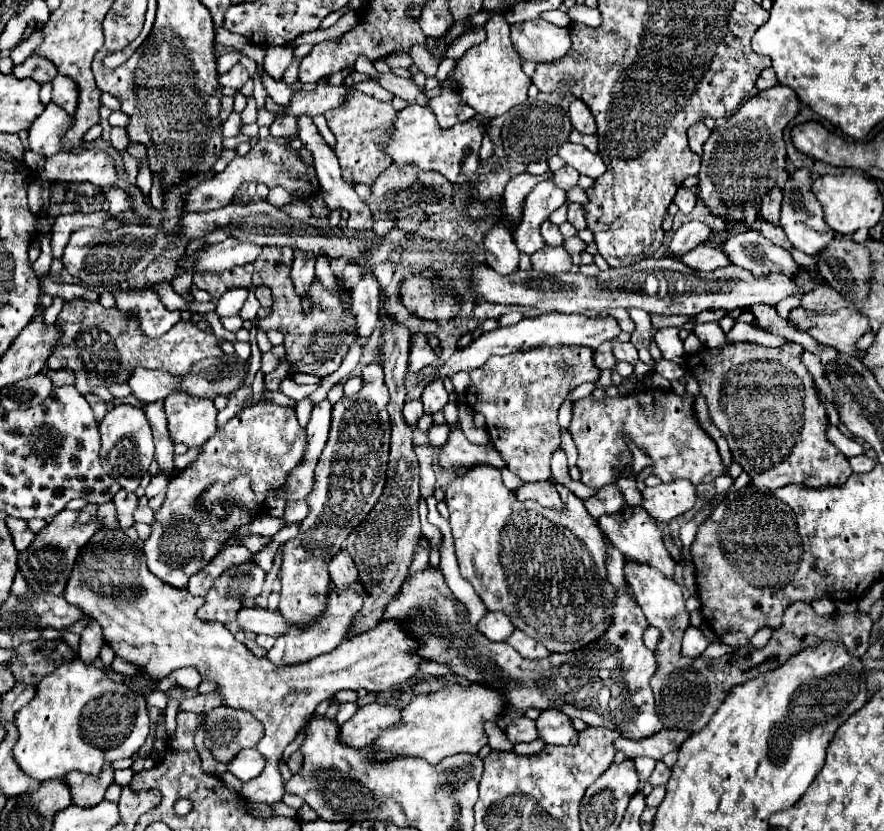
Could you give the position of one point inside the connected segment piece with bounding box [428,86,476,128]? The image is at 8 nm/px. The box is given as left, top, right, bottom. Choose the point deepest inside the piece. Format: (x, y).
(449, 109)

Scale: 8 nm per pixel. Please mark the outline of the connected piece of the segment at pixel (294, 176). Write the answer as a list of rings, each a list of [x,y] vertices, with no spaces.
[[[268,136],[264,140],[258,140],[258,144],[246,154],[246,156],[236,156],[222,174],[204,180],[184,202],[184,210],[186,212],[204,212],[204,210],[216,210],[222,208],[230,202],[230,198],[236,194],[236,190],[240,188],[242,182],[262,182],[268,188],[274,186],[282,186],[288,192],[298,192],[302,196],[316,196],[320,192],[320,182],[316,178],[314,168],[308,168],[298,156],[296,152],[292,152],[290,148],[286,148],[288,138],[274,138]]]

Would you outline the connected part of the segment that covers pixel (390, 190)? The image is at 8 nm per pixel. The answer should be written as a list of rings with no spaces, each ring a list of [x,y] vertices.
[[[388,166],[384,174],[372,184],[372,194],[366,206],[372,212],[372,220],[402,220],[402,218],[422,218],[424,214],[438,214],[446,210],[452,202],[452,184],[438,172],[422,172],[416,166]]]

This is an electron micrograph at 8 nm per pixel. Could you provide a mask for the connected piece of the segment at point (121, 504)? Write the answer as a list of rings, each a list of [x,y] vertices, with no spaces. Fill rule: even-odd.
[[[120,490],[116,494],[116,498],[112,500],[116,504],[116,510],[118,510],[118,522],[120,522],[120,528],[126,530],[134,524],[134,518],[132,518],[132,512],[134,508],[138,506],[138,498],[134,492],[128,492],[128,490]]]

